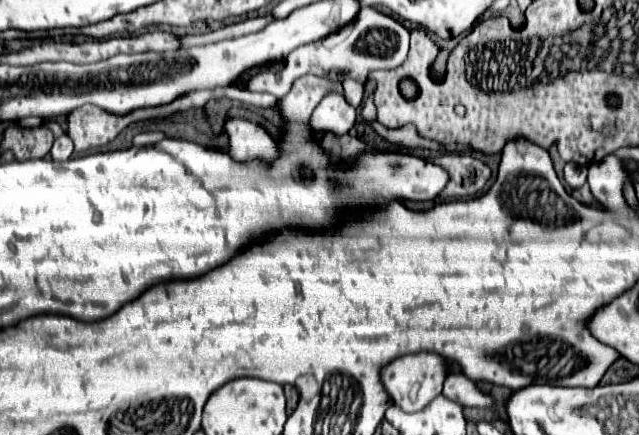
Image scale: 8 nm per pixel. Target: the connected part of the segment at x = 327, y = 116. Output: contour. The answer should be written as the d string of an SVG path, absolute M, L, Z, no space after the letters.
M328 93L316 107L312 115L314 131L332 131L344 135L350 131L358 115L358 109L352 107L340 93Z

